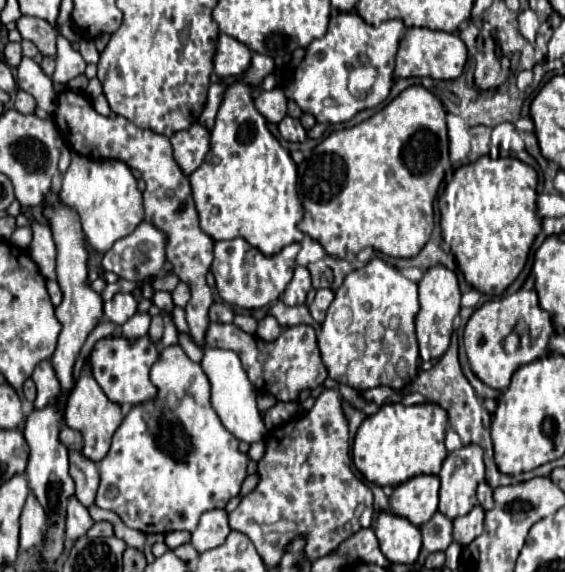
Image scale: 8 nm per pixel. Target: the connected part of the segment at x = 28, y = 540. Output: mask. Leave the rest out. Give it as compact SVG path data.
M30 492L20 516L20 548L28 550L42 540L44 534L44 510L36 496Z

